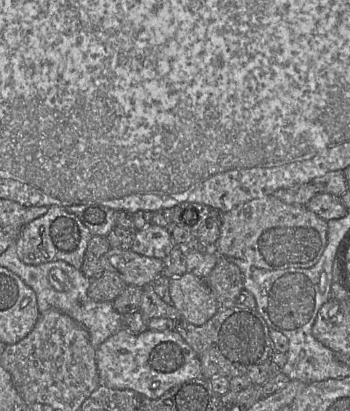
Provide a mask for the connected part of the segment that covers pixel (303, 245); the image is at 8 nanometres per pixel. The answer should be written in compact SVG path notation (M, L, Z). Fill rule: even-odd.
M274 196L250 200L224 213L220 235L216 242L217 254L220 257L241 259L256 268L269 271L312 268L319 261L326 245L327 221L304 205L287 204Z

